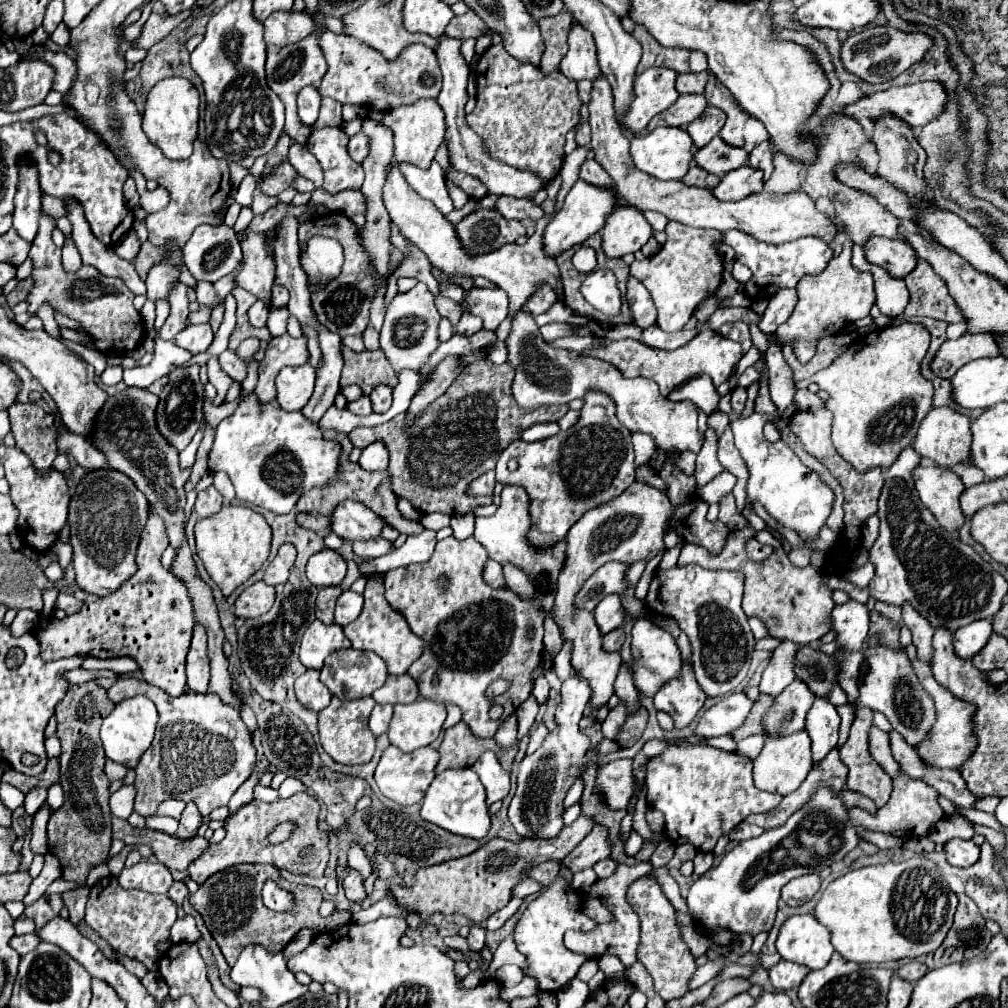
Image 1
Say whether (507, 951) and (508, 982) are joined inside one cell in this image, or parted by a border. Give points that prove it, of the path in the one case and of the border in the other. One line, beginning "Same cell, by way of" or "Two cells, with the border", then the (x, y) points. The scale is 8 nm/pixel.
Two cells, with the border (495, 980), (496, 973), (504, 965), (517, 965), (519, 966), (519, 968), (524, 969)

